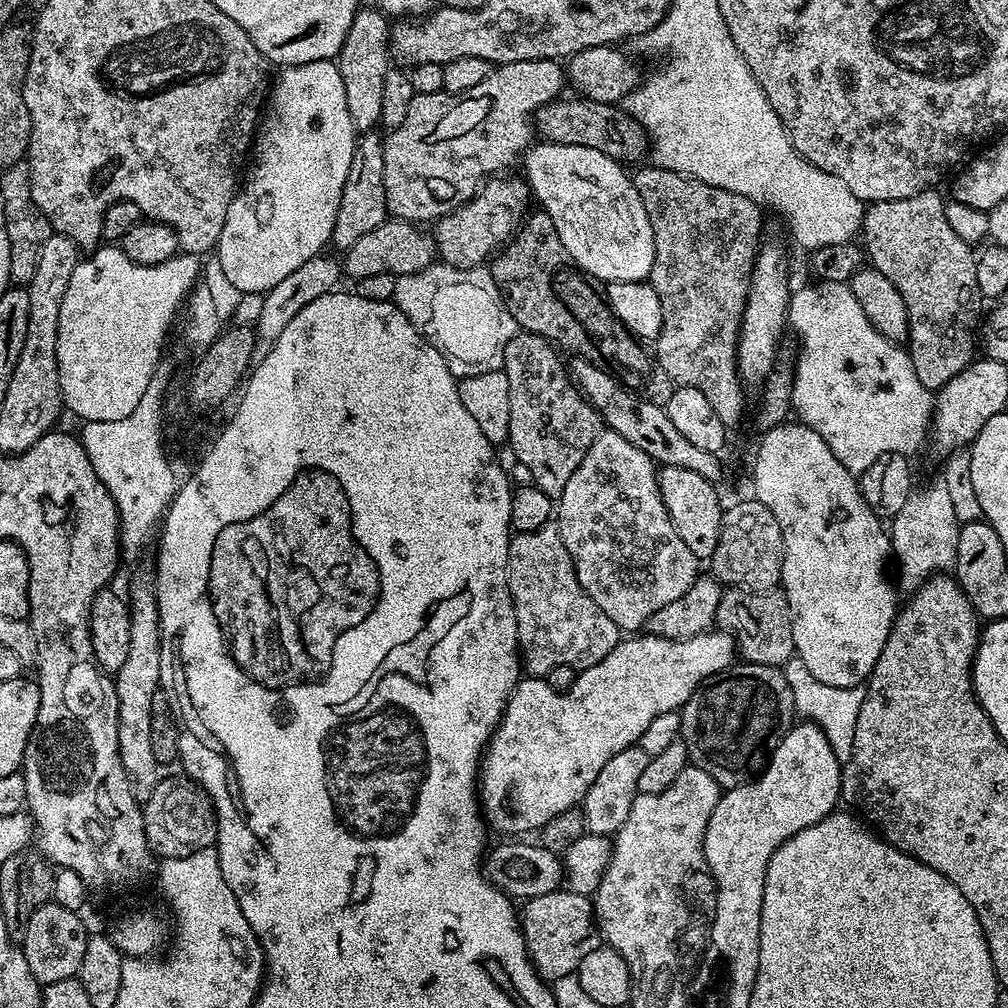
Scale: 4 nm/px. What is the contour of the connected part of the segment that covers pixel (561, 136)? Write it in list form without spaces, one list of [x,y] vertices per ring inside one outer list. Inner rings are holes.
[[[557,98],[549,104],[543,104],[534,117],[534,128],[540,132],[545,141],[550,143],[569,144],[570,146],[590,146],[600,150],[610,158],[627,162],[626,160],[645,159],[650,148],[650,141],[643,126],[625,112],[623,107],[615,104],[603,104],[583,98],[564,100]]]

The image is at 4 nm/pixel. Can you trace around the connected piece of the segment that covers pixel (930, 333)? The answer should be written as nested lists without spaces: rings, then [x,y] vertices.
[[[929,190],[910,198],[873,200],[865,207],[862,225],[862,248],[871,267],[886,274],[886,278],[894,282],[894,290],[902,294],[902,302],[906,302],[906,351],[912,360],[914,374],[918,374],[918,382],[922,382],[922,386],[933,390],[946,386],[954,374],[962,374],[962,370],[972,363],[978,352],[978,329],[982,324],[982,297],[976,273],[977,253],[973,245],[954,234],[954,226],[950,226],[950,218],[946,218],[946,200],[938,193]]]

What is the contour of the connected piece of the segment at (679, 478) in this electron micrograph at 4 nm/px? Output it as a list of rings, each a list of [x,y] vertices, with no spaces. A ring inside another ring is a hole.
[[[682,466],[661,467],[658,475],[662,502],[666,502],[666,510],[670,514],[670,522],[674,522],[674,530],[678,530],[678,538],[686,542],[690,554],[694,554],[697,560],[711,561],[714,546],[718,546],[718,530],[724,517],[724,508],[716,493],[717,485],[702,478],[702,474],[694,474],[694,470],[682,470]]]

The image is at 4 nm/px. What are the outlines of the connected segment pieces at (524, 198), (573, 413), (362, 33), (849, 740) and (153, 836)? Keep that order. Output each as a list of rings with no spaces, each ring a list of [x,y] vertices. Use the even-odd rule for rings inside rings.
[[[500,174],[485,179],[481,189],[465,204],[435,221],[436,256],[455,268],[475,268],[491,261],[492,257],[516,235],[517,228],[529,215],[529,183],[526,179]]]
[[[517,331],[504,351],[502,370],[510,382],[510,434],[507,443],[512,444],[512,452],[520,459],[520,464],[529,472],[536,487],[548,496],[558,498],[570,482],[570,474],[582,466],[582,458],[602,431],[602,421],[595,408],[584,399],[576,387],[566,364],[560,361],[561,353],[552,341],[533,332]]]
[[[361,7],[346,34],[346,42],[342,42],[338,63],[342,74],[342,86],[346,86],[346,110],[350,110],[350,122],[360,134],[371,132],[380,124],[382,85],[386,82],[386,74],[390,67],[389,31],[389,17],[379,8]]]
[[[799,658],[788,660],[782,666],[786,682],[790,682],[790,690],[794,694],[794,706],[797,713],[805,721],[818,725],[822,734],[826,734],[826,742],[834,750],[841,762],[847,762],[854,746],[854,726],[858,726],[858,710],[862,710],[864,688],[839,688],[826,686],[826,682],[818,682],[810,670],[806,670],[806,662]]]
[[[179,775],[159,779],[150,798],[142,804],[147,844],[159,859],[189,857],[190,854],[212,848],[216,841],[217,822],[212,800],[196,780]]]

